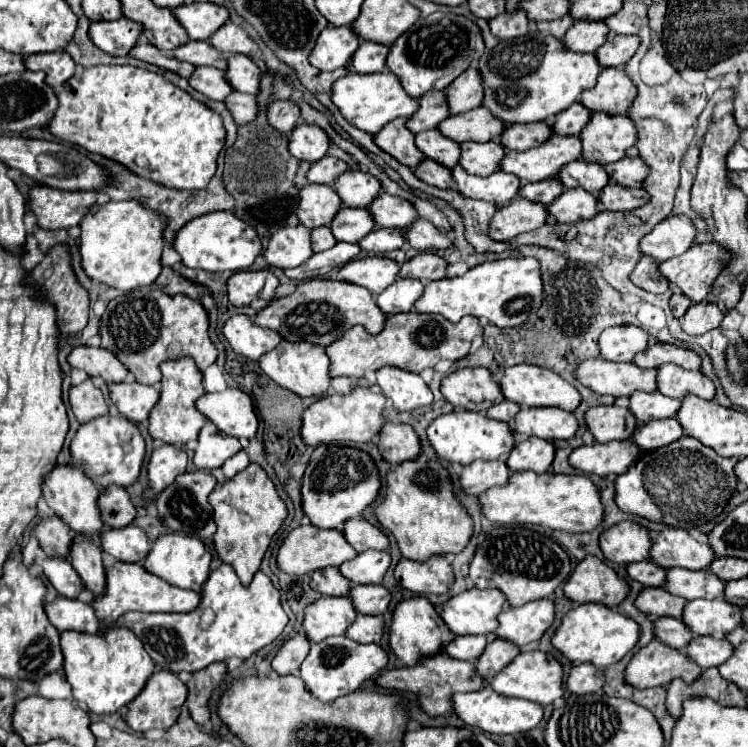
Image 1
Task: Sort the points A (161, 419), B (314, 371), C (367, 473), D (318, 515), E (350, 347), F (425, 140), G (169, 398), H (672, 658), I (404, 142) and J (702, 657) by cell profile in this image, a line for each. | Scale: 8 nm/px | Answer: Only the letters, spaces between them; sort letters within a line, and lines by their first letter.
A G
B
C D
E
F
H
I
J

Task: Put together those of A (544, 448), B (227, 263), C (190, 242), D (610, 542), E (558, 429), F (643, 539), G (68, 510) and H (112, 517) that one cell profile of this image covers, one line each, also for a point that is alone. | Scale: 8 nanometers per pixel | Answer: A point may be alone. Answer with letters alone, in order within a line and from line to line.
A
B C
D F
E
G
H

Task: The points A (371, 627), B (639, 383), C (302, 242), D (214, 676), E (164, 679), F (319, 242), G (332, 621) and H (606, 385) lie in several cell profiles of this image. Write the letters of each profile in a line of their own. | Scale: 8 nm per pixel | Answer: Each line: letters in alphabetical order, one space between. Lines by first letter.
A
B H
C
D
E
F
G

